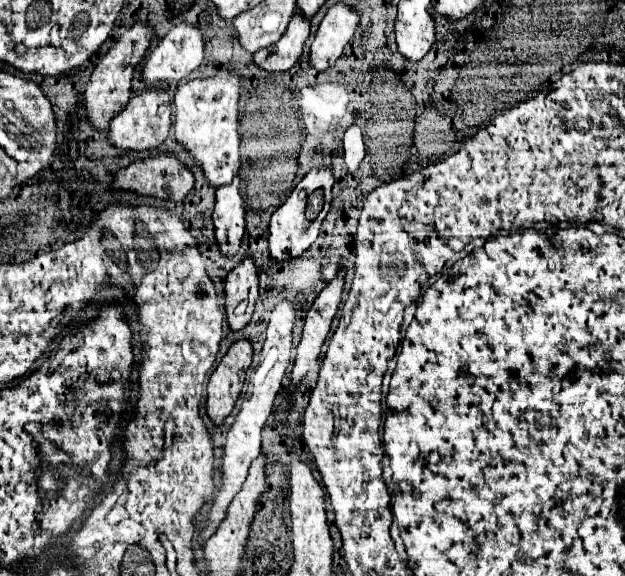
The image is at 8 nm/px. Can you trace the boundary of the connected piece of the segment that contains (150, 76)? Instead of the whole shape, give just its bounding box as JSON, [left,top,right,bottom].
[143,22,205,86]

